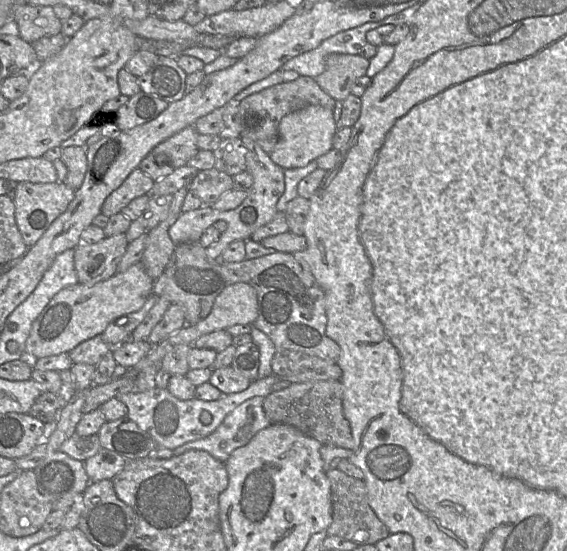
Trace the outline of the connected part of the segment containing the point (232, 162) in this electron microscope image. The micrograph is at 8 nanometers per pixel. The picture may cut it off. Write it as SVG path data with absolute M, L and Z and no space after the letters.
M240 137L221 139L218 148L212 151L215 157L215 168L233 177L246 171L246 153Z

